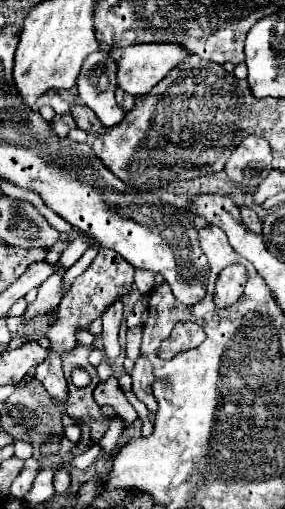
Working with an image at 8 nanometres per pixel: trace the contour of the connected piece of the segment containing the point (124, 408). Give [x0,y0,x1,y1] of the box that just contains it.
[92,377,138,423]

